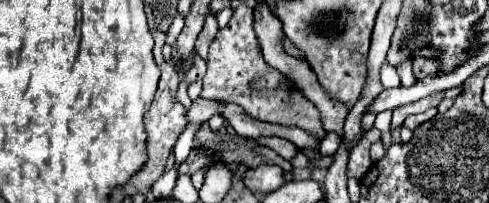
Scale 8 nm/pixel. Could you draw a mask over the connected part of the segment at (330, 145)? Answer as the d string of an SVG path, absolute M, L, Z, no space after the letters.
M327 133L327 137L319 143L319 153L321 155L333 155L341 145L341 137L337 133Z

